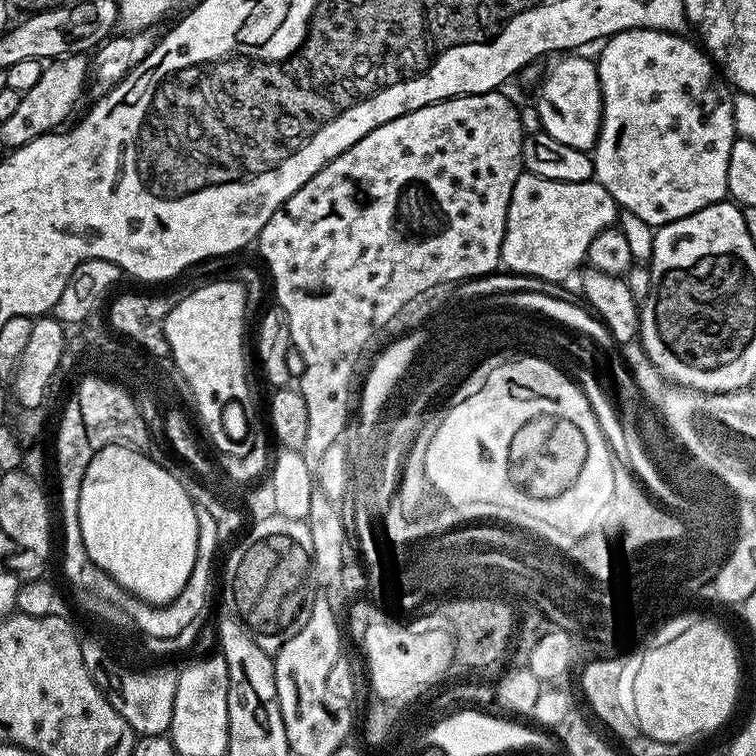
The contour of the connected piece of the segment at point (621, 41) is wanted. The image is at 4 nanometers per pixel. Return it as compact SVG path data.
M631 28L607 37L602 44L604 49L601 50L600 56L598 55L604 117L600 123L600 137L597 138L595 149L591 153L594 179L615 198L621 209L632 211L638 218L642 218L643 222L651 226L669 224L678 218L686 218L706 206L721 203L728 196L726 166L730 166L730 146L738 138L734 92L716 65L712 63L712 57L695 39L692 40L687 40L680 32L663 32L653 28Z

